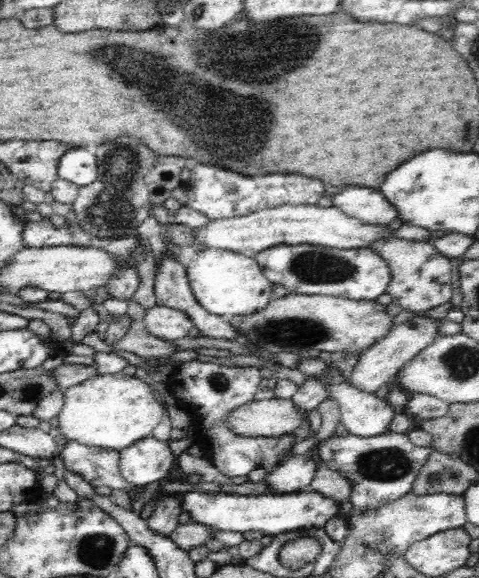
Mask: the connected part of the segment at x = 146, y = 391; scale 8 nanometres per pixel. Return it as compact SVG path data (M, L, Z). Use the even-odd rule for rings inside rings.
M142 374L96 375L80 385L64 389L65 401L58 415L58 430L70 441L88 447L103 447L121 452L135 441L152 434L165 407L154 397L150 380Z

